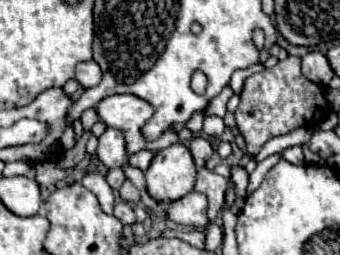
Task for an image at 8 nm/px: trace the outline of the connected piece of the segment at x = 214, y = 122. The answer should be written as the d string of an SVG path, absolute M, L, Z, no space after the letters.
M205 117L205 123L203 123L205 135L221 135L223 131L225 131L225 125L221 117Z

